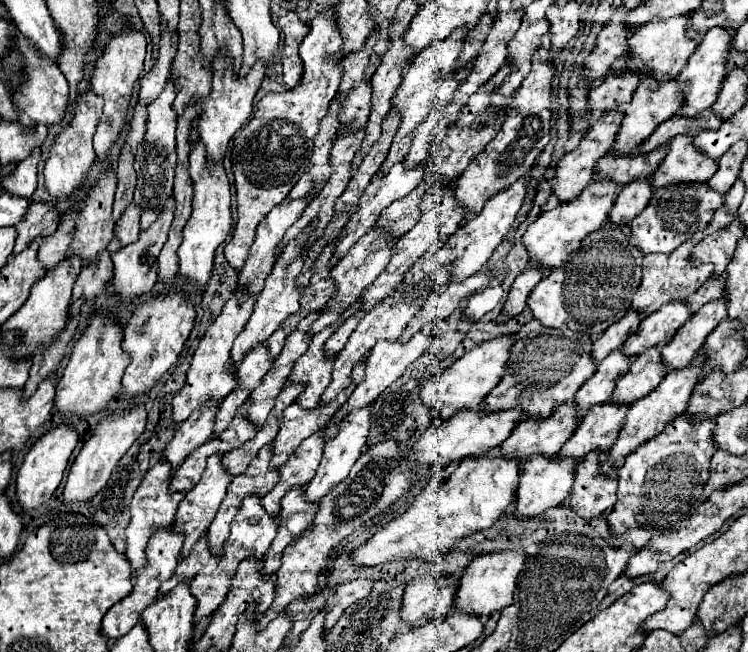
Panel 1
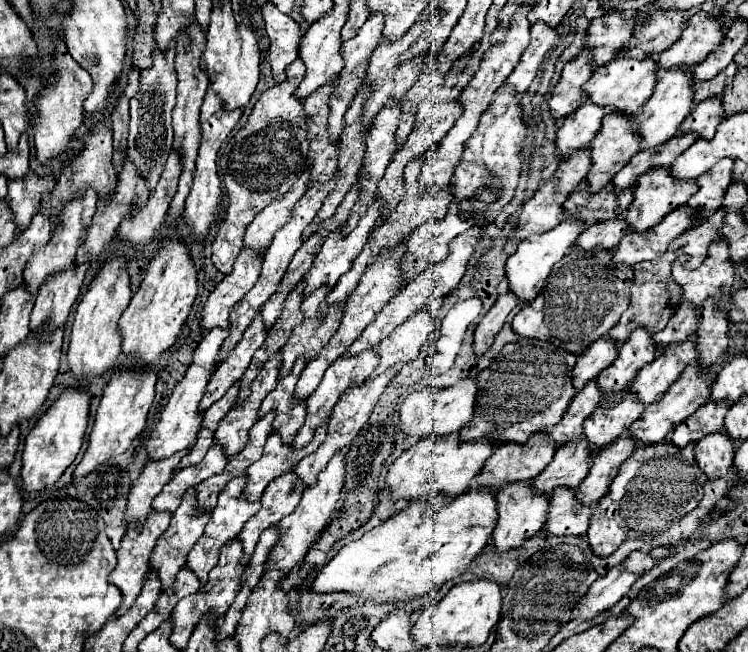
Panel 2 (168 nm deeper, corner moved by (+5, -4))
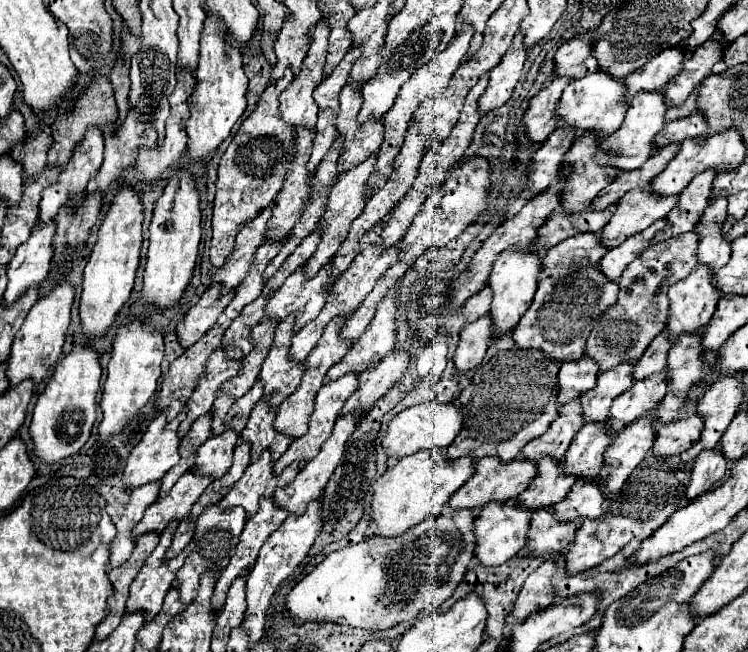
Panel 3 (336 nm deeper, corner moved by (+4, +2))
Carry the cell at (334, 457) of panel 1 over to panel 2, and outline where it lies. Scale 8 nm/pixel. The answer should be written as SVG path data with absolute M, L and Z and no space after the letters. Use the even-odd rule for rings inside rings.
M345 451L337 453L329 465L321 471L319 479L317 479L317 485L315 487L309 487L303 491L303 497L301 497L301 503L297 505L297 509L283 517L283 521L279 523L279 541L273 545L269 557L267 557L267 563L265 563L265 571L269 569L277 569L281 573L285 573L285 577L293 571L295 565L299 565L309 547L317 541L317 537L321 535L321 531L329 525L329 521L333 519L335 515L335 505L341 497L341 489L343 489L343 479L345 479Z

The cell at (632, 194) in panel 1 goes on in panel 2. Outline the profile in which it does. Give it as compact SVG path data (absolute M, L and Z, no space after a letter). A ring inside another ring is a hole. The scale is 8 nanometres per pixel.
M621 219L603 221L603 223L587 227L585 233L581 233L581 237L577 237L575 247L583 249L583 251L593 251L593 249L611 251L613 247L619 245L619 241L625 233L627 233L625 221L621 221Z

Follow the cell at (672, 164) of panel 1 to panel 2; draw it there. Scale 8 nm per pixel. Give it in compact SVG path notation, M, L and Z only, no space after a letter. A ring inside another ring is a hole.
M653 169L653 171L639 177L637 185L633 187L633 203L625 211L623 219L625 219L627 227L633 231L639 231L639 233L647 231L653 225L657 225L675 207L685 205L693 193L697 193L695 181L677 181L675 177L671 177L669 169Z

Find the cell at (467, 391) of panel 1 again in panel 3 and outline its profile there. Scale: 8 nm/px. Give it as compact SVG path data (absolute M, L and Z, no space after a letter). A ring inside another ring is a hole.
M426 401L420 405L412 405L404 411L400 411L394 419L390 419L388 423L388 433L386 439L382 441L388 457L406 457L412 455L414 451L420 449L432 449L432 451L444 451L454 437L458 435L458 431L462 429L462 409L458 407L458 403L434 403L434 401Z

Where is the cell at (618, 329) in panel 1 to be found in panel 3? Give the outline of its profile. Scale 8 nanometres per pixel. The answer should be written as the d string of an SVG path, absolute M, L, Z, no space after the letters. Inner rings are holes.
M584 355L578 361L562 363L560 373L558 373L558 385L560 385L558 403L564 405L564 403L580 397L582 393L590 391L596 383L598 371L600 371L600 365L590 355Z

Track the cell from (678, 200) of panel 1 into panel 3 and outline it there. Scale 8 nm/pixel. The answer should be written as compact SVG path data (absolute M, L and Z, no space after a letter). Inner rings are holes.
M666 217L664 219L658 219L656 223L652 223L642 233L632 235L630 239L626 239L624 243L620 243L618 247L608 249L608 253L600 259L600 265L602 265L602 271L606 273L606 277L612 279L612 281L618 281L620 275L622 275L622 271L626 269L626 265L630 261L634 261L644 251L644 247L648 247L652 243L654 235L658 231L662 231L666 225L668 225L668 219Z

